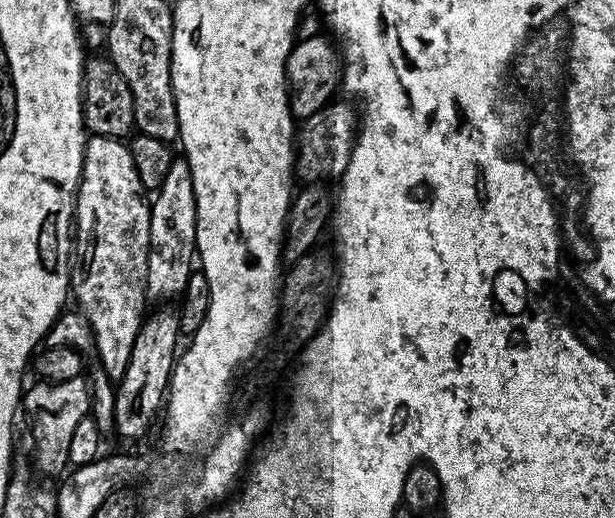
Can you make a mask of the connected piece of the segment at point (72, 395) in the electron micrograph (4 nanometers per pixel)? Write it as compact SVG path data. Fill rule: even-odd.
M84 378L52 385L45 381L37 381L30 391L28 388L24 392L23 411L31 420L35 437L31 459L36 470L41 470L45 475L60 476L70 466L71 436L75 434L79 421L83 421L90 414L90 384Z

